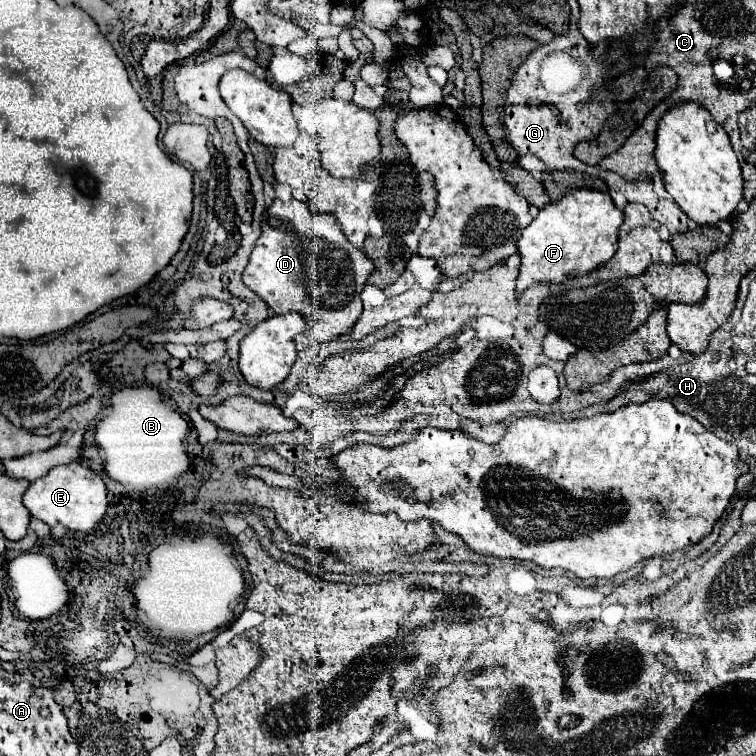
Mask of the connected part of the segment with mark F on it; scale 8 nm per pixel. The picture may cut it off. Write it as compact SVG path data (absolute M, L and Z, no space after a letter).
M572 189L556 205L540 209L516 243L522 259L520 275L516 279L516 297L520 299L522 291L532 283L562 283L564 277L582 277L608 263L618 249L618 229L622 219L624 215L614 205L612 197L592 189Z

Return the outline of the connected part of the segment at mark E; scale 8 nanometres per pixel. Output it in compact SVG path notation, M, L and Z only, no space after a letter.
M70 463L70 465L58 465L50 469L48 475L34 481L24 493L24 507L30 511L32 517L44 521L50 527L62 525L68 531L90 534L99 526L108 509L106 495L108 491L100 475L96 475L82 463Z

